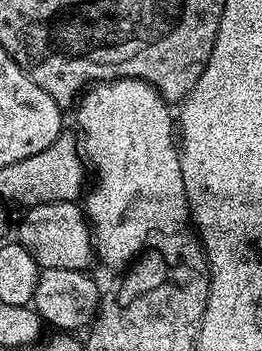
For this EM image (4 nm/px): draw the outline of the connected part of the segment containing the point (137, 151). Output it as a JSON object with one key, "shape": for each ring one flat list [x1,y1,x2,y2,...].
{"shape":[[115,78,113,82,95,83,79,95,75,110,82,154,90,167,91,177,92,174,96,177,93,182,91,179,82,202,92,231,94,254,104,266,124,268,145,253,153,239,177,233,183,227,180,225,190,218,186,188,182,184,180,152,174,137,174,114,168,111,171,109,164,97,140,78]]}

